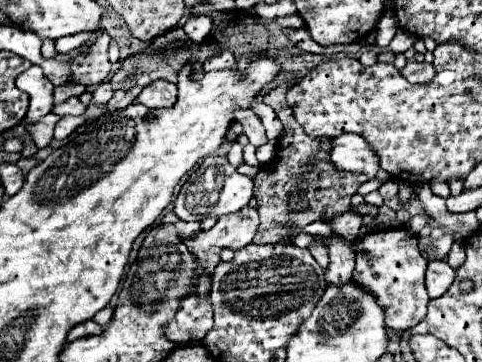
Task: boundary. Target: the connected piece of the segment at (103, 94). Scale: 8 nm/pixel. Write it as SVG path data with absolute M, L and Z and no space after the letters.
M104 81L104 83L100 83L100 85L96 87L92 101L94 101L94 103L108 103L112 95L114 95L114 91L112 91L112 85L110 85L108 81Z

